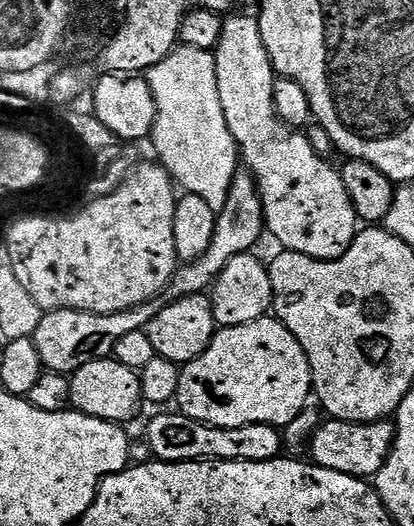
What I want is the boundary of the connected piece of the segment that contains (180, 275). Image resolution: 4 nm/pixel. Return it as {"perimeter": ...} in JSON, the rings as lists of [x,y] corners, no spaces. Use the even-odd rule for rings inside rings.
{"perimeter":[[[238,173],[230,185],[230,193],[226,197],[226,205],[222,205],[216,217],[214,241],[210,241],[210,249],[202,257],[192,263],[180,263],[172,275],[172,279],[164,286],[162,296],[164,303],[173,303],[182,297],[205,294],[215,283],[216,278],[226,269],[230,261],[239,255],[247,255],[253,250],[252,246],[265,234],[264,206],[260,200],[260,191],[251,174]]]}

